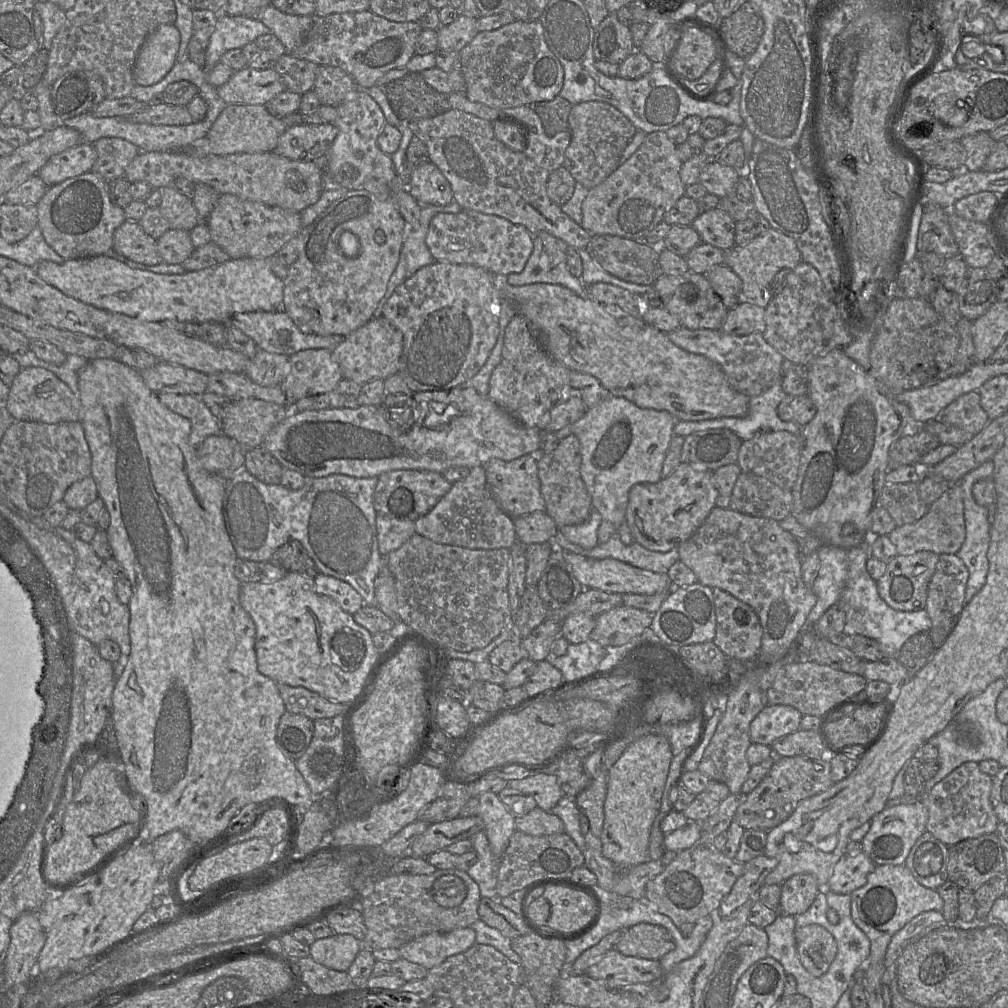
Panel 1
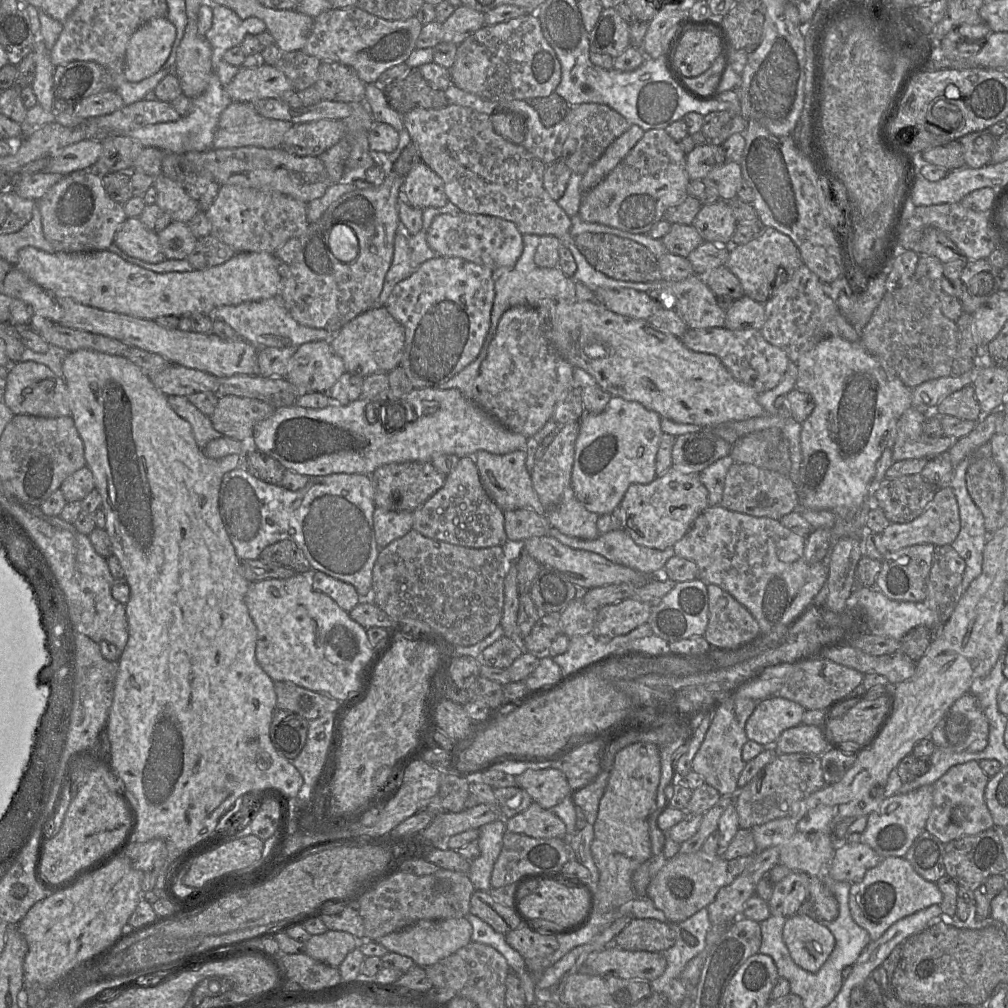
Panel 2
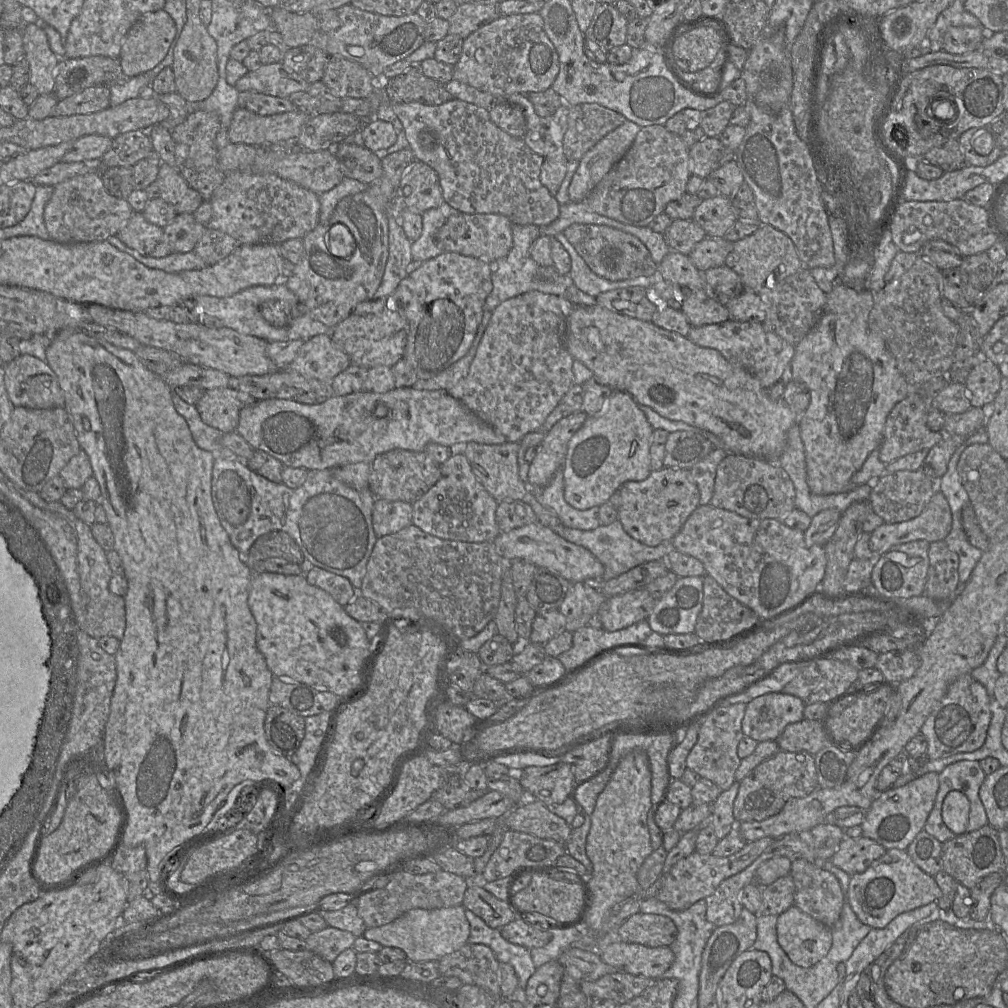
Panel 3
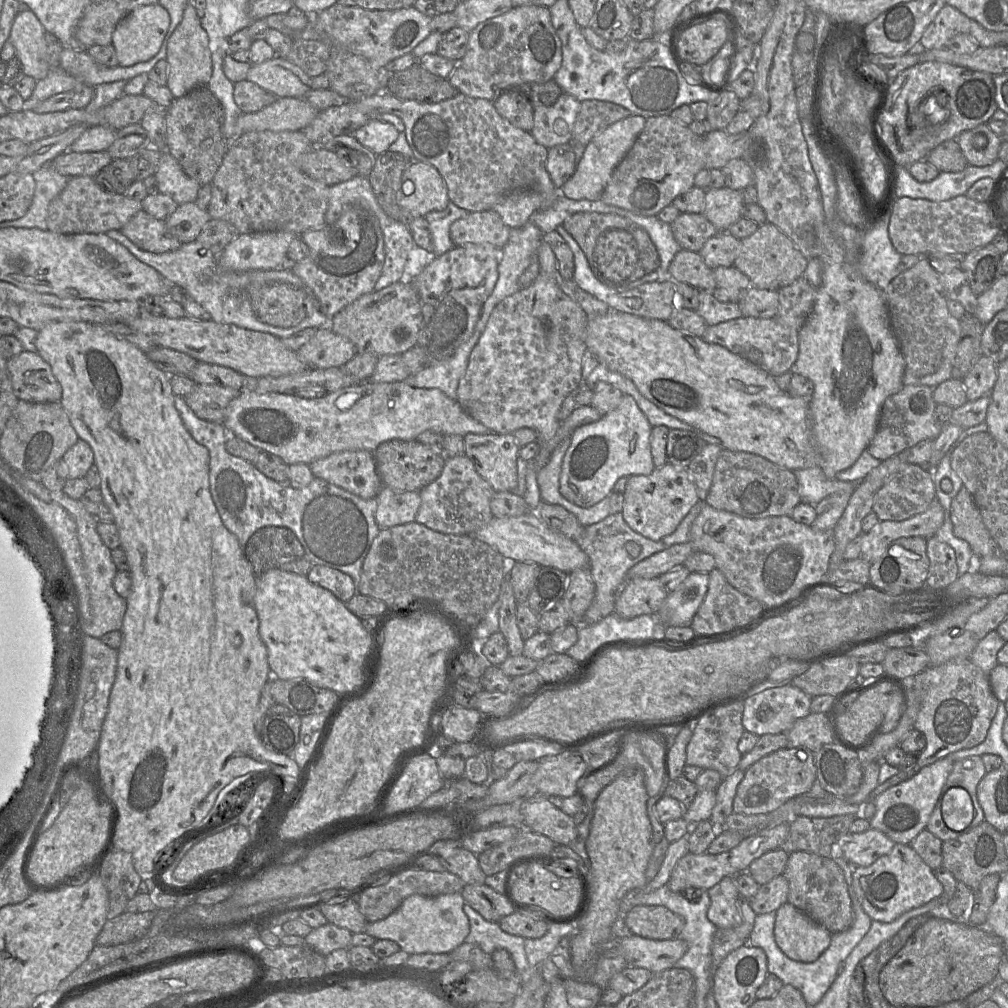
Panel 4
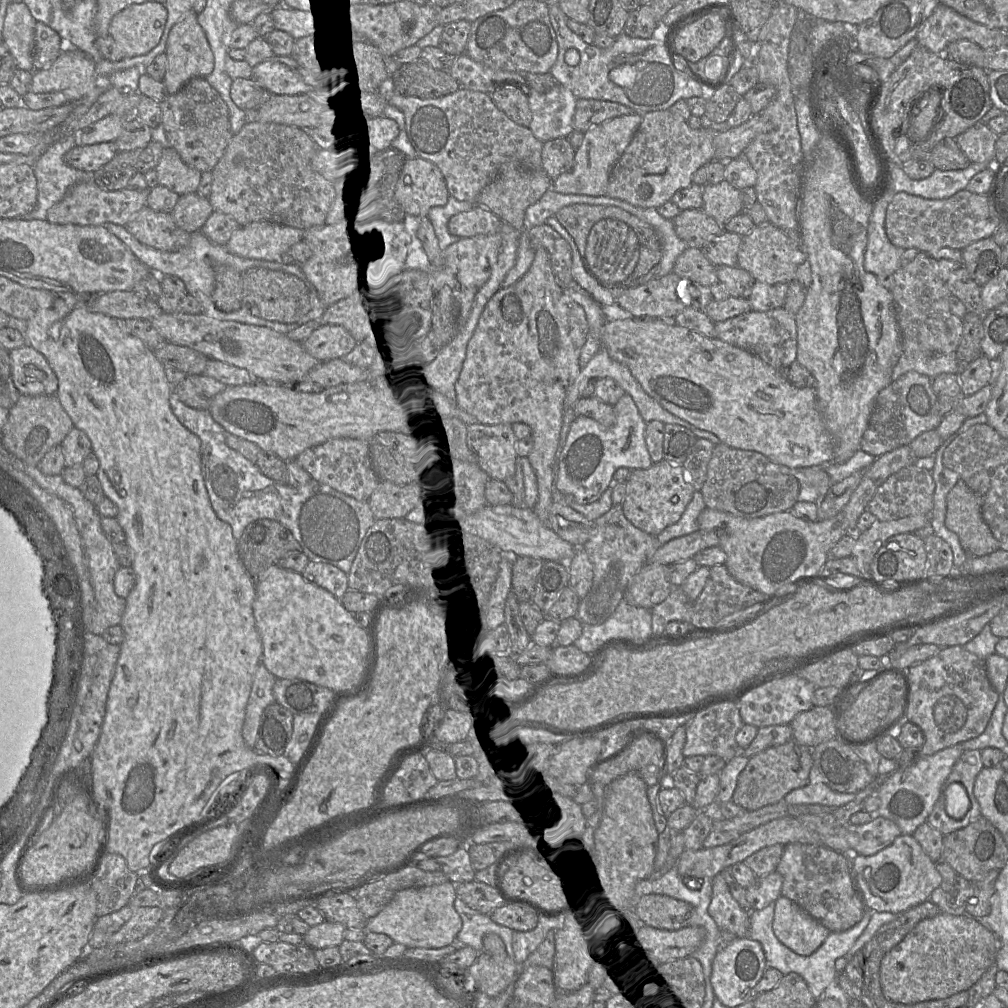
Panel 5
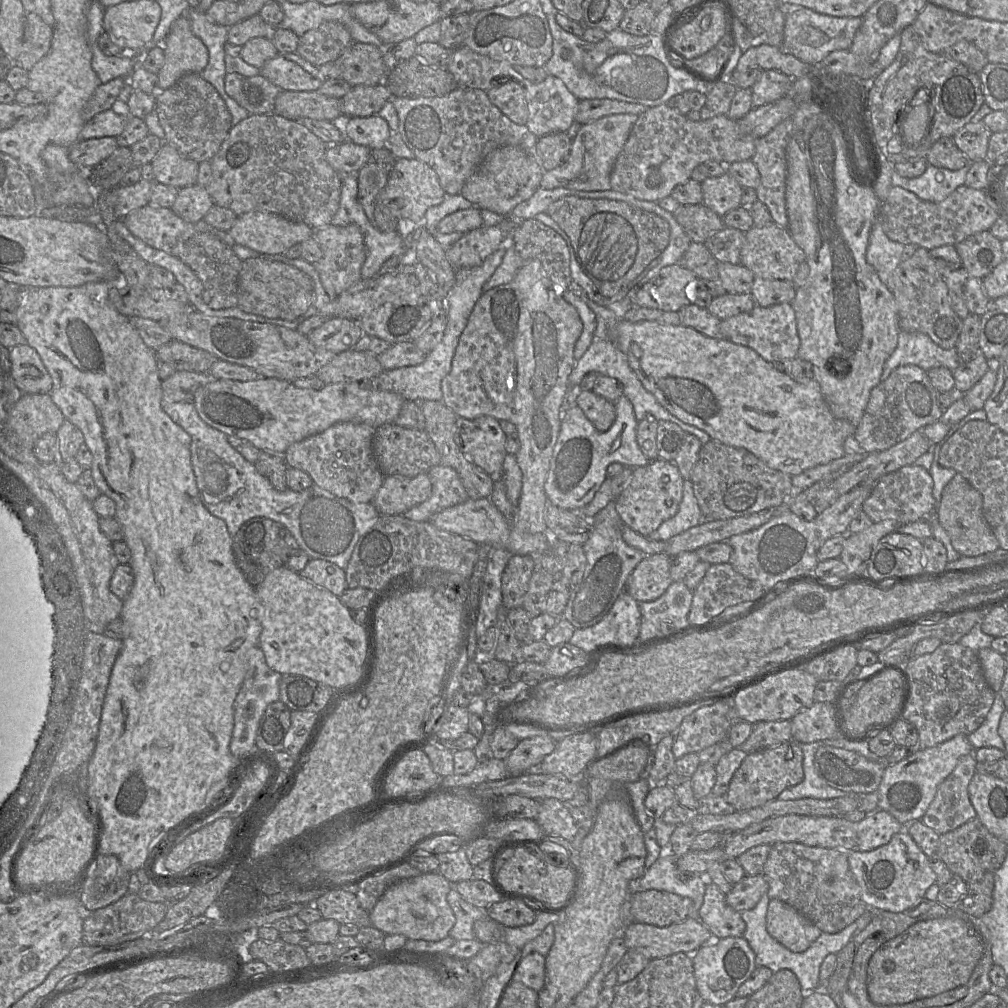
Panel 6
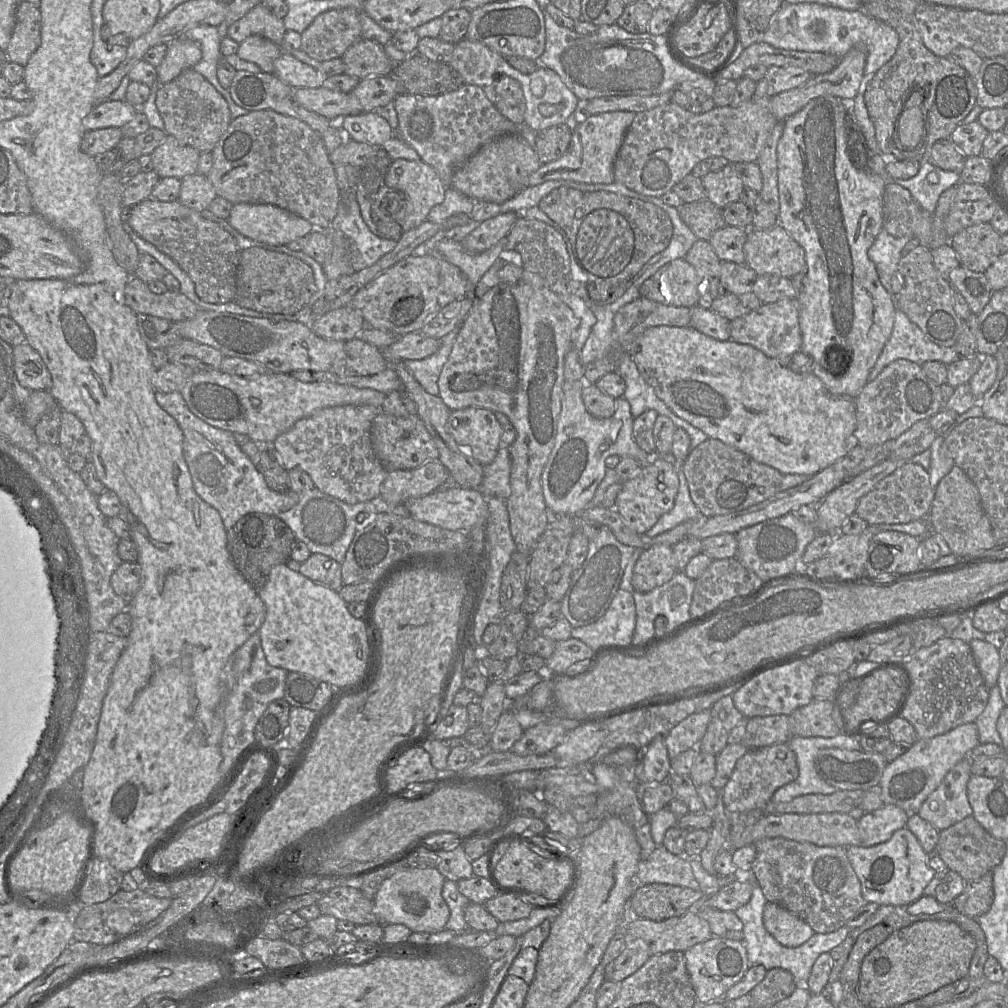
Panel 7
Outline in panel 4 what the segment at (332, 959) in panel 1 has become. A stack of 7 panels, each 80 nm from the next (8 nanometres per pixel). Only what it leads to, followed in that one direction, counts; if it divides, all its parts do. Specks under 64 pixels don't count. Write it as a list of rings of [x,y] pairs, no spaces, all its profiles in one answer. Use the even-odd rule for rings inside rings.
[[[328,922],[323,926],[312,929],[304,939],[308,947],[323,956],[327,956],[334,950],[348,949],[351,946],[352,933]]]

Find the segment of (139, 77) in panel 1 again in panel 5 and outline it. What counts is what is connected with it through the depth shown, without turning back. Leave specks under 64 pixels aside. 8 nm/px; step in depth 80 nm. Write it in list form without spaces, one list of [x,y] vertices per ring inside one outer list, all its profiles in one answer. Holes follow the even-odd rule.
[[[157,1],[132,4],[112,18],[108,33],[123,58],[132,58],[147,54],[159,43],[166,20],[167,10]]]

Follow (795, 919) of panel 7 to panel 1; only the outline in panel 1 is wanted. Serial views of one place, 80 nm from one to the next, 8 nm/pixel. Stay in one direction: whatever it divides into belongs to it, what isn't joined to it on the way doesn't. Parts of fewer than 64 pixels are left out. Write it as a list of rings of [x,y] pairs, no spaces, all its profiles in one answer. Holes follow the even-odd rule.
[[[818,924],[796,926],[794,934],[803,967],[815,977],[825,974],[837,953],[833,935]]]

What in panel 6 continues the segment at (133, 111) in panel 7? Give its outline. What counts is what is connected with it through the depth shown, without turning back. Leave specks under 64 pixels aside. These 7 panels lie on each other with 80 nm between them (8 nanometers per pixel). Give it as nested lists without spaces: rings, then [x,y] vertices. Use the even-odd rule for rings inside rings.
[[[116,100],[112,109],[96,114],[84,124],[80,132],[80,140],[117,137],[123,131],[127,119],[127,104],[121,104]]]

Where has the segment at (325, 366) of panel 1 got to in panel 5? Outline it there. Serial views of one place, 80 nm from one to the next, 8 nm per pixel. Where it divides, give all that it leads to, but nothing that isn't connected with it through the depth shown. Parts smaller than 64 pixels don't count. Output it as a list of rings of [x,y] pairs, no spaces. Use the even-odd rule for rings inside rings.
[[[321,324],[302,344],[308,354],[323,363],[345,357],[358,341],[343,326]]]

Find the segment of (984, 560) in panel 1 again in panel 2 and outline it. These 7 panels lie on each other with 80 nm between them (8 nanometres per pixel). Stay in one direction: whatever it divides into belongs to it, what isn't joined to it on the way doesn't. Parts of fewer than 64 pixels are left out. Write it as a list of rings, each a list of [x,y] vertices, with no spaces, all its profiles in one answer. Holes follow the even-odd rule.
[[[971,457],[962,460],[953,469],[953,477],[947,486],[953,490],[959,508],[960,531],[951,546],[966,563],[963,593],[982,572],[983,551],[990,535],[985,529],[980,509],[967,490],[965,475],[970,463]]]

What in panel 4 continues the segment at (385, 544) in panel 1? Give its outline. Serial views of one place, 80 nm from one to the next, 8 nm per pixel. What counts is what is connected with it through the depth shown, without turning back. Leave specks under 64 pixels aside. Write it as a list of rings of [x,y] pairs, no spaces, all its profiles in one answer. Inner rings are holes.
[[[382,487],[375,500],[376,522],[380,529],[415,521],[421,504],[420,492],[395,492],[388,487]]]

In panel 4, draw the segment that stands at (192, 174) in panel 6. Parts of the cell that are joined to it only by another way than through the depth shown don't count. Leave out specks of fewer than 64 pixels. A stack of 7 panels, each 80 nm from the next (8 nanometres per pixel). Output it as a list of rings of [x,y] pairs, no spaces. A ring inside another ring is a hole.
[[[167,150],[162,152],[155,177],[159,192],[172,198],[177,205],[196,201],[201,186],[186,175]]]

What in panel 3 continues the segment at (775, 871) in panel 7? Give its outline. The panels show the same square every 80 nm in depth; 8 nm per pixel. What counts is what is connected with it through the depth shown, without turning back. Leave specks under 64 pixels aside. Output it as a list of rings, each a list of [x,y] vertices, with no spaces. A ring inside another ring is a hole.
[[[804,858],[791,861],[789,875],[795,885],[794,905],[828,928],[836,925],[844,905],[839,880],[822,863]]]

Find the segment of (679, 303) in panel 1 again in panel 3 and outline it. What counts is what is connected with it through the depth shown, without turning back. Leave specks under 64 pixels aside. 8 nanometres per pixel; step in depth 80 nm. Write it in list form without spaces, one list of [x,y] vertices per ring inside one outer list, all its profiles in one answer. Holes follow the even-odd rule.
[[[707,286],[706,289],[685,290],[682,312],[692,327],[718,324],[730,319],[728,308],[709,296]]]

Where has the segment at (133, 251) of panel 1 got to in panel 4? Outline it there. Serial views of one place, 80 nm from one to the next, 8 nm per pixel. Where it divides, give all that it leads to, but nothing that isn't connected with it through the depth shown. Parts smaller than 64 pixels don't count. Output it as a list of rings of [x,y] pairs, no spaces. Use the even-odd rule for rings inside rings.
[[[142,209],[120,231],[138,248],[156,254],[174,251],[182,245],[168,232],[165,221],[154,218]]]

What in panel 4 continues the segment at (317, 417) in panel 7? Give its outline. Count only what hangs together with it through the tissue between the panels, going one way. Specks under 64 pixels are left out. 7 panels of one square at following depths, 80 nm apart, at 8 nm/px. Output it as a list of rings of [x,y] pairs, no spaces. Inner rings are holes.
[[[367,450],[336,452],[310,463],[309,467],[314,477],[362,499],[376,498],[383,487],[373,452]]]

